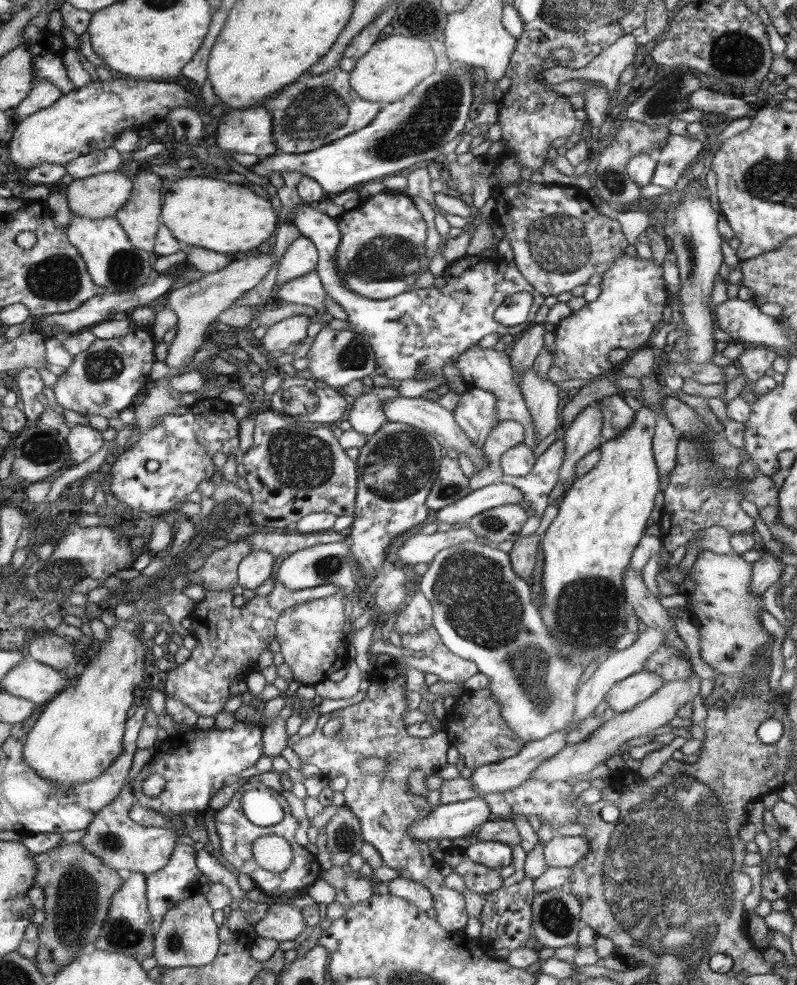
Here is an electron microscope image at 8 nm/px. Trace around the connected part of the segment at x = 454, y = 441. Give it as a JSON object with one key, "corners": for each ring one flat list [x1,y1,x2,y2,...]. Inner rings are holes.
{"corners":[[398,396,398,398,390,398,384,402,384,414,390,423,410,424,412,427,420,428,420,431,426,432,435,438,444,449,456,450,459,454,465,454,475,467,475,471,488,470,490,463,485,457,485,453,460,429,455,421,453,411,447,410,440,404,430,401,425,396,408,398]]}

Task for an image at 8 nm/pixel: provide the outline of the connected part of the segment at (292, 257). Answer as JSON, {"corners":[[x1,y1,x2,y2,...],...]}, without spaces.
{"corners":[[300,236,283,254,278,263,276,285,292,280,316,269,319,262,319,250,310,238]]}

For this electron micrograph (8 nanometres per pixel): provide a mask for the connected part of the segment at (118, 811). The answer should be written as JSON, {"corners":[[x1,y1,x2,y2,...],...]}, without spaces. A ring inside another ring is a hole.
{"corners":[[153,746,152,748,137,748,128,772,129,782,122,787,119,795,95,816,95,820,86,828,86,833,78,841,88,851,100,857,100,860,104,861,104,865,116,869,116,872,120,874,132,872,151,875,153,872,163,870,170,862,175,847,180,843,177,829,148,827,132,820,129,816,129,811,137,802,133,791,134,778,148,763,154,752]]}

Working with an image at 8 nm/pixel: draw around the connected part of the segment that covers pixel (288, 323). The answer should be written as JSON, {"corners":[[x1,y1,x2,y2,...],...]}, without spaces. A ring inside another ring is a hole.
{"corners":[[293,315,271,325,257,345,263,347,265,354,274,357,289,346,302,342,308,336,307,328,312,322,309,317]]}

